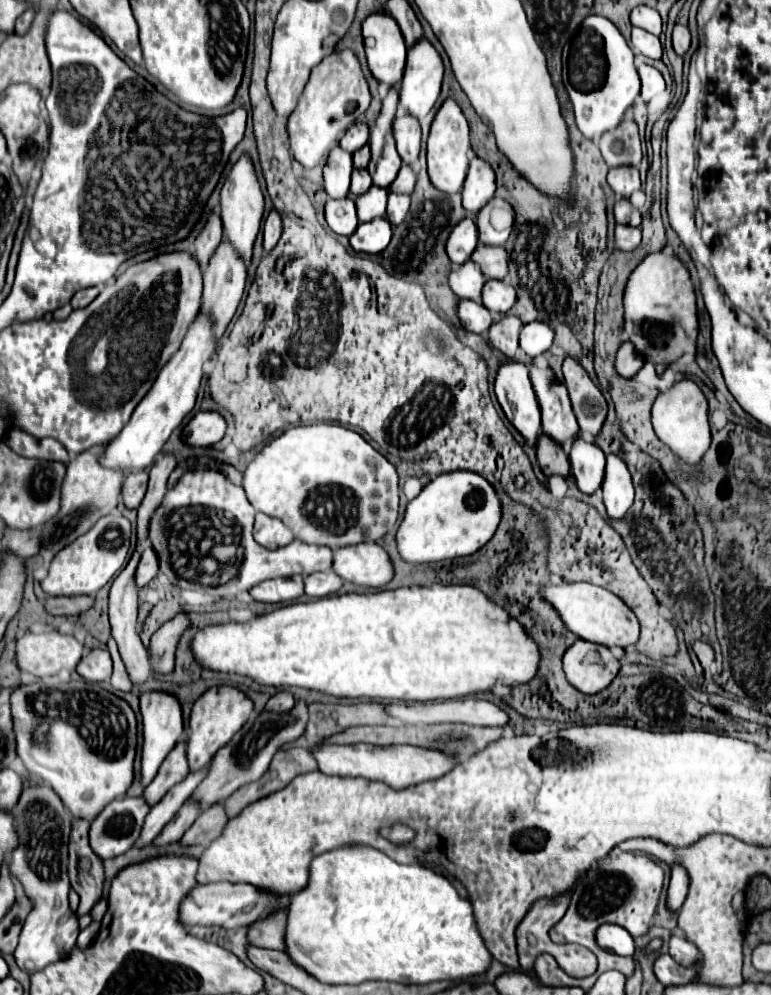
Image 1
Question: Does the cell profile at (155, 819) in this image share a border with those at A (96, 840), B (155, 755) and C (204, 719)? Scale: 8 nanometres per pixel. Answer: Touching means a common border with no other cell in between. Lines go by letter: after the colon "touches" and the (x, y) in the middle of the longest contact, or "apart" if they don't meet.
A: touches (141, 826)
B: apart
C: touches (199, 770)

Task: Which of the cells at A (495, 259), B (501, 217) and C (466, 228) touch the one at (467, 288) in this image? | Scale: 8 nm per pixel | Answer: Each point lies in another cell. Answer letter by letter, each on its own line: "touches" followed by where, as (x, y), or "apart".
A: touches (479, 268)
B: apart
C: touches (462, 263)

